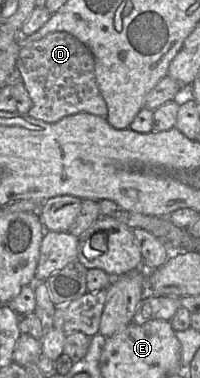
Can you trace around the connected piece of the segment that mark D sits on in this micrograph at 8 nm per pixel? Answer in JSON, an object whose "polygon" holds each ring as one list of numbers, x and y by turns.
{"polygon":[[53,32,39,40,24,42,17,68,32,101,28,111,31,117,47,123,80,112,107,118,107,105,96,82,94,57,88,47,71,34]]}

